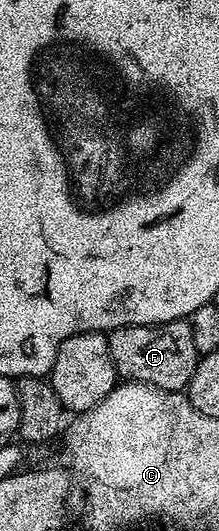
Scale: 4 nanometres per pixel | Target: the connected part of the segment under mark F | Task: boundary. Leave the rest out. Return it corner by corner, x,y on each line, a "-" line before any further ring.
188,321
158,326
124,326
108,331
113,363
122,379
161,390
184,391
197,367
198,353

